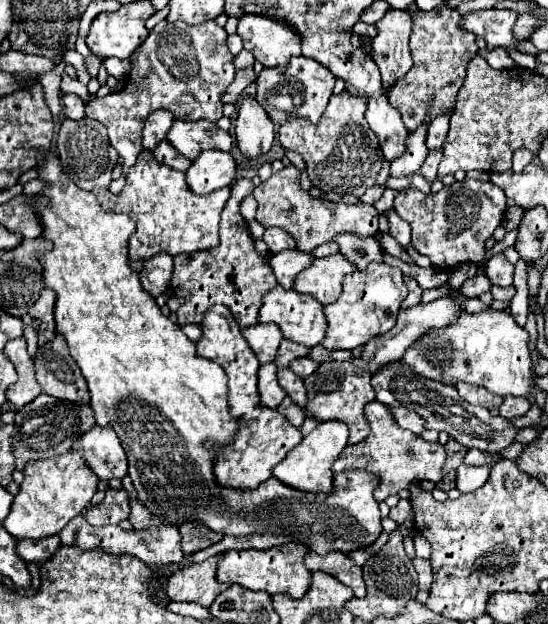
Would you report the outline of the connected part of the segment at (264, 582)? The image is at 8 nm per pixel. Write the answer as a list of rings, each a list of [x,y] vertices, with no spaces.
[[[285,544],[269,550],[229,550],[219,562],[217,580],[227,584],[237,582],[243,588],[263,590],[267,594],[289,594],[291,598],[301,598],[311,584],[311,572],[303,564],[307,552],[309,548],[305,544]]]

